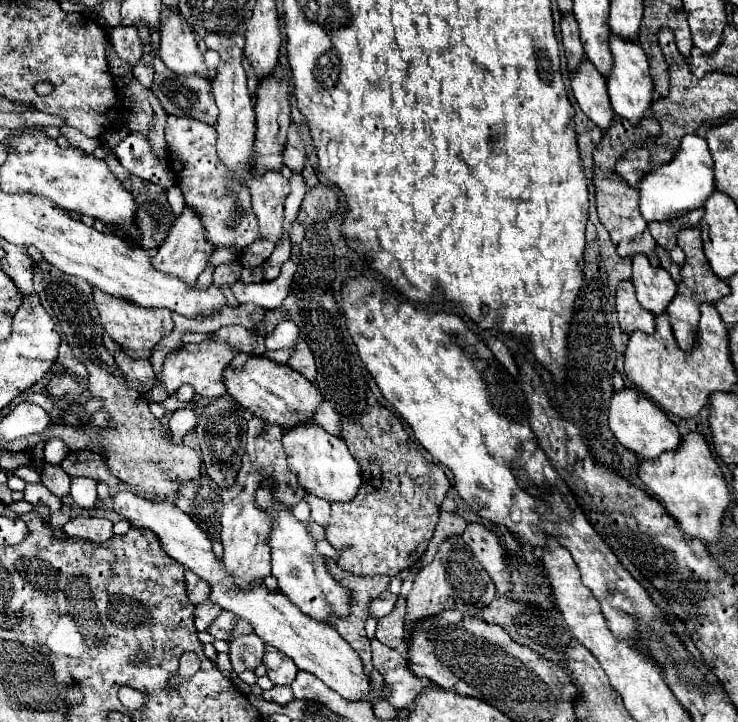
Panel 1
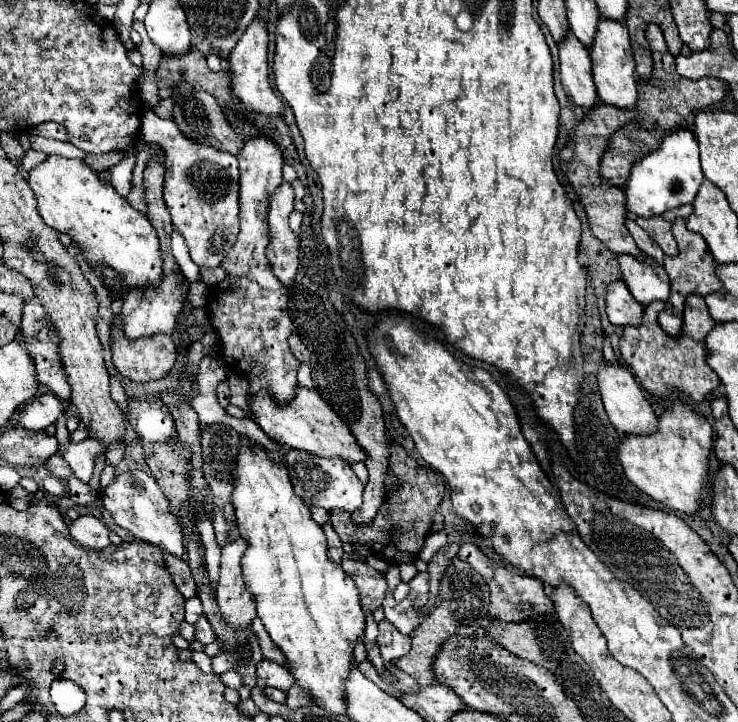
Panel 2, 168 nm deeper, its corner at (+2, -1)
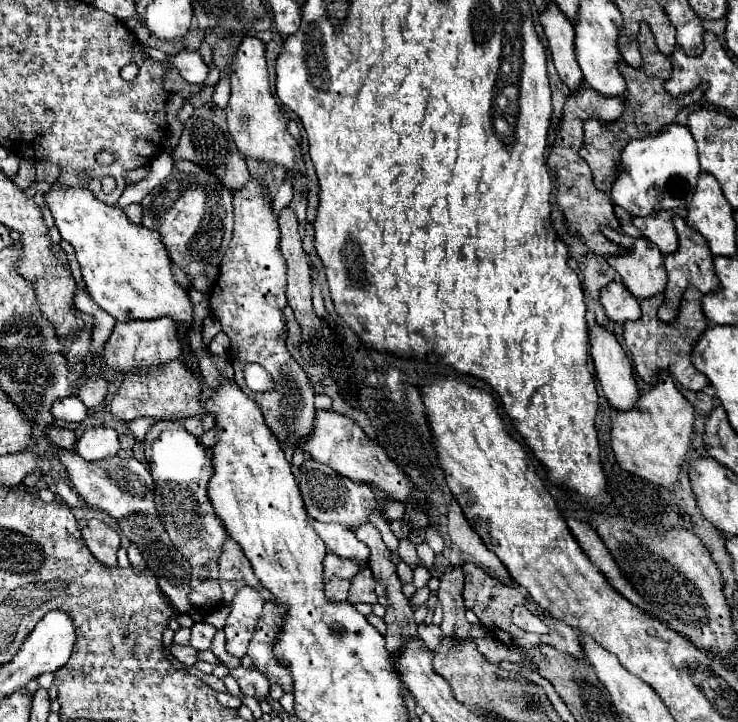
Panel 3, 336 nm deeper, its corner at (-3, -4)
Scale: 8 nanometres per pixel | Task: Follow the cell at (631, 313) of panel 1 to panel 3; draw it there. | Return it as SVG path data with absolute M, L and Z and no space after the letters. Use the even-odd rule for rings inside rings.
M619 281L609 283L607 289L601 291L601 305L603 305L607 317L619 325L641 317L639 301Z

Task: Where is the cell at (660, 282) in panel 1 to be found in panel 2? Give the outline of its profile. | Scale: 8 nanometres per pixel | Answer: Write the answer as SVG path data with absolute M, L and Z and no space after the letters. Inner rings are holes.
M618 256L622 280L626 282L630 294L640 304L650 304L652 300L666 300L670 294L670 278L666 270L654 260L636 260L634 256Z

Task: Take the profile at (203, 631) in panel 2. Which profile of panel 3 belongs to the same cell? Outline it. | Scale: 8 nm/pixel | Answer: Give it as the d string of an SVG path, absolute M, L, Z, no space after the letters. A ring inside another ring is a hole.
M199 621L191 627L191 647L195 647L197 651L205 651L211 649L211 641L215 635L215 627L211 623Z

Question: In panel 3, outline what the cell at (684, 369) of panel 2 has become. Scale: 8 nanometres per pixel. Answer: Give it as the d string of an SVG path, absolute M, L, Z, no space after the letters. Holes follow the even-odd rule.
M689 287L681 299L681 311L679 317L675 319L673 325L665 325L663 321L659 321L657 317L657 309L663 305L663 295L655 295L651 299L641 301L641 311L643 317L639 321L627 321L623 325L623 337L625 337L625 345L633 357L633 365L637 375L653 385L657 381L657 373L659 371L667 371L677 383L681 383L685 389L691 391L701 391L703 387L709 385L709 379L695 369L691 355L693 355L693 347L697 343L697 339L701 337L701 333L707 327L707 319L705 313L701 309L701 291L695 287Z

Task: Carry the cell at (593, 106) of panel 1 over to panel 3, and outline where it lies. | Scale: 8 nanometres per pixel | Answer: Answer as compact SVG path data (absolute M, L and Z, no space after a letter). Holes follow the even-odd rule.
M549 3L547 11L539 15L539 21L549 39L551 57L559 77L571 91L577 91L583 85L583 73L581 67L577 65L575 29L571 21L559 11L559 7L555 7L555 3Z

